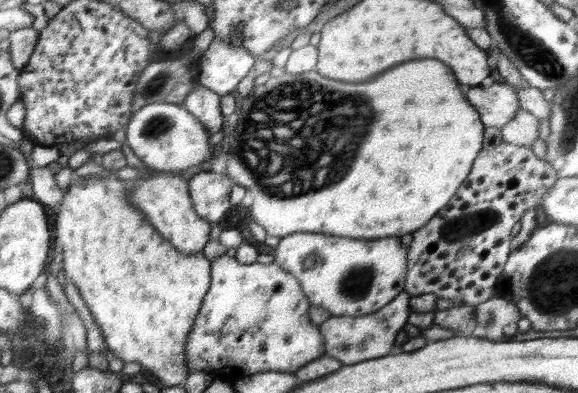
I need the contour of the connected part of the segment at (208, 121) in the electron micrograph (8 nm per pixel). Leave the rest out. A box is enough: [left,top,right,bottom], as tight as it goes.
[181,85,224,135]

